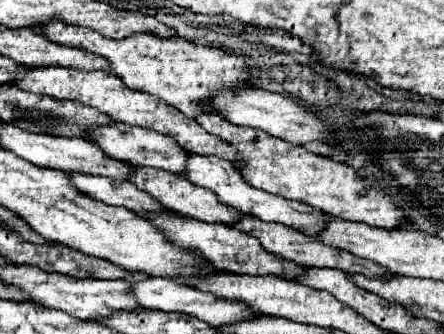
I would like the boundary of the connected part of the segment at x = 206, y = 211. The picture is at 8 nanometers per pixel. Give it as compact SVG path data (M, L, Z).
M131 165L131 173L129 173L129 183L133 183L137 189L149 193L153 199L157 199L161 205L185 215L185 217L195 217L207 223L225 223L229 225L233 219L237 219L237 215L241 215L237 209L227 207L223 203L217 201L217 197L213 195L213 191L197 187L193 183L189 183L185 177L169 173L169 171L161 171L155 167L133 167Z

